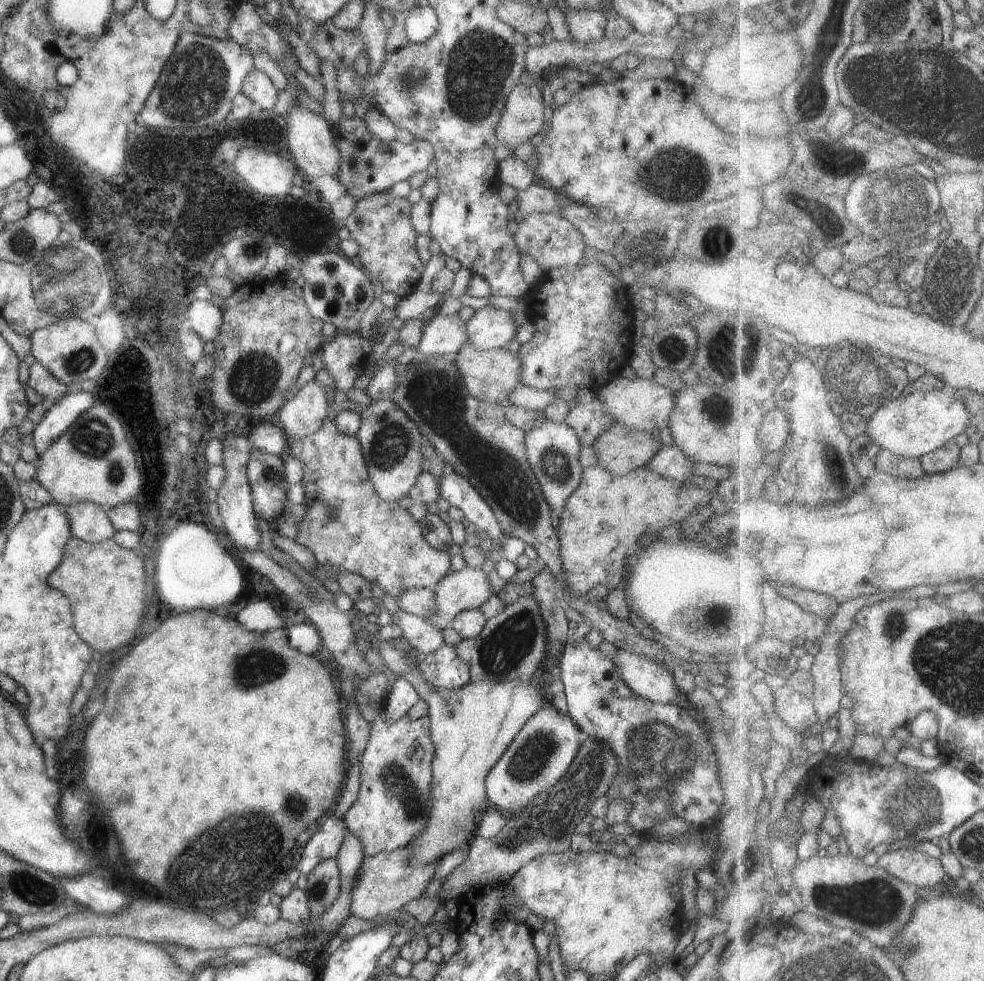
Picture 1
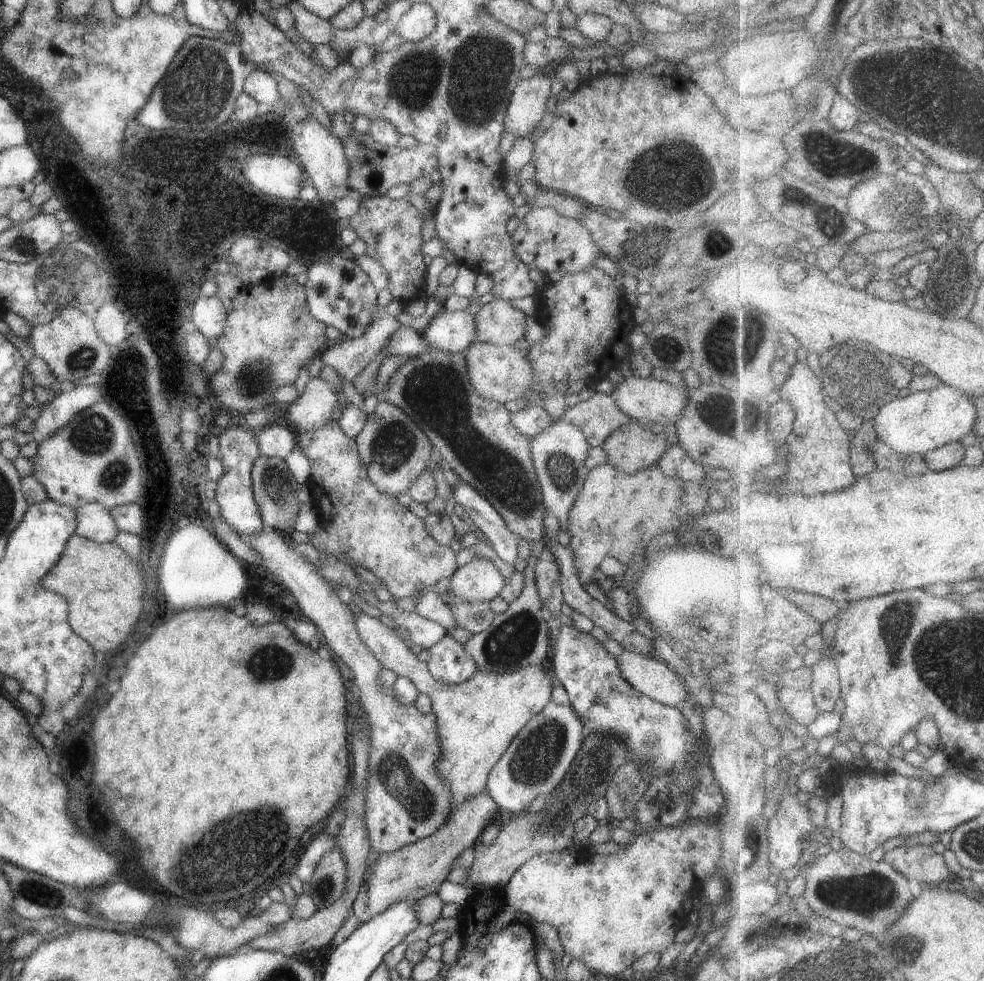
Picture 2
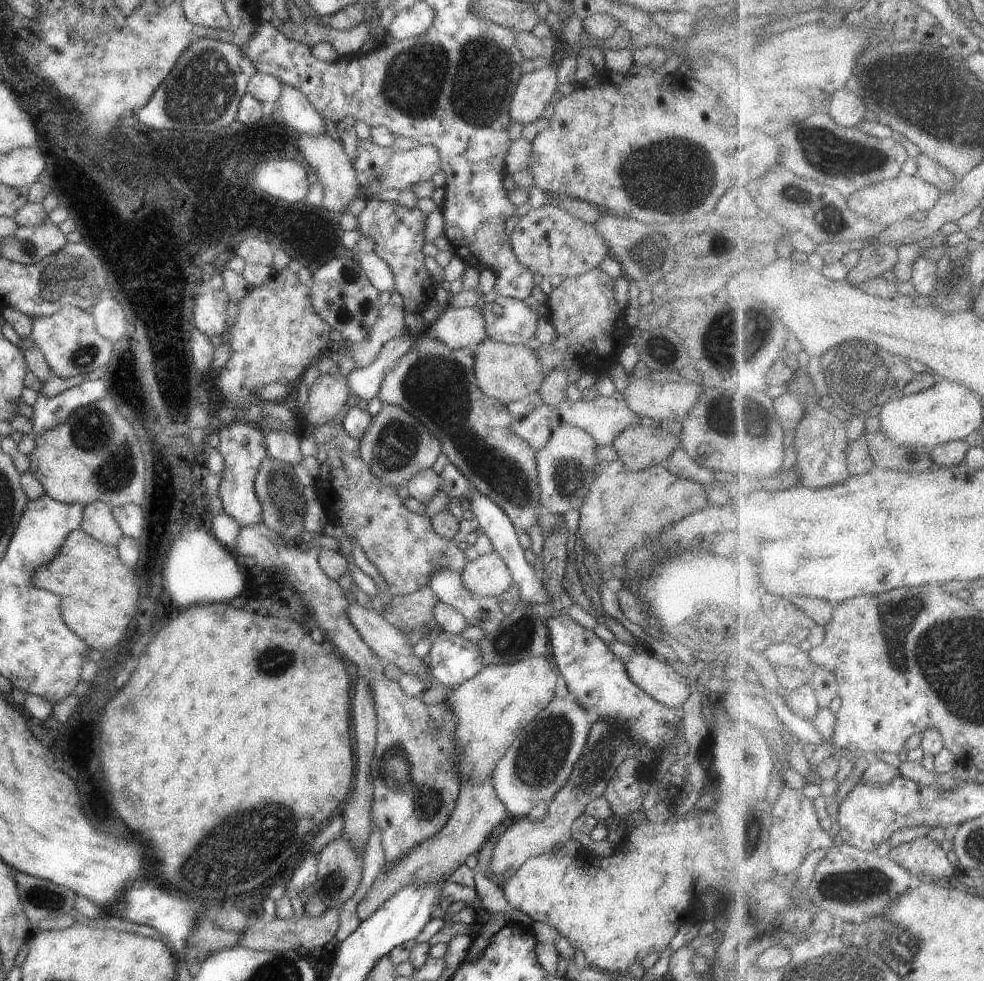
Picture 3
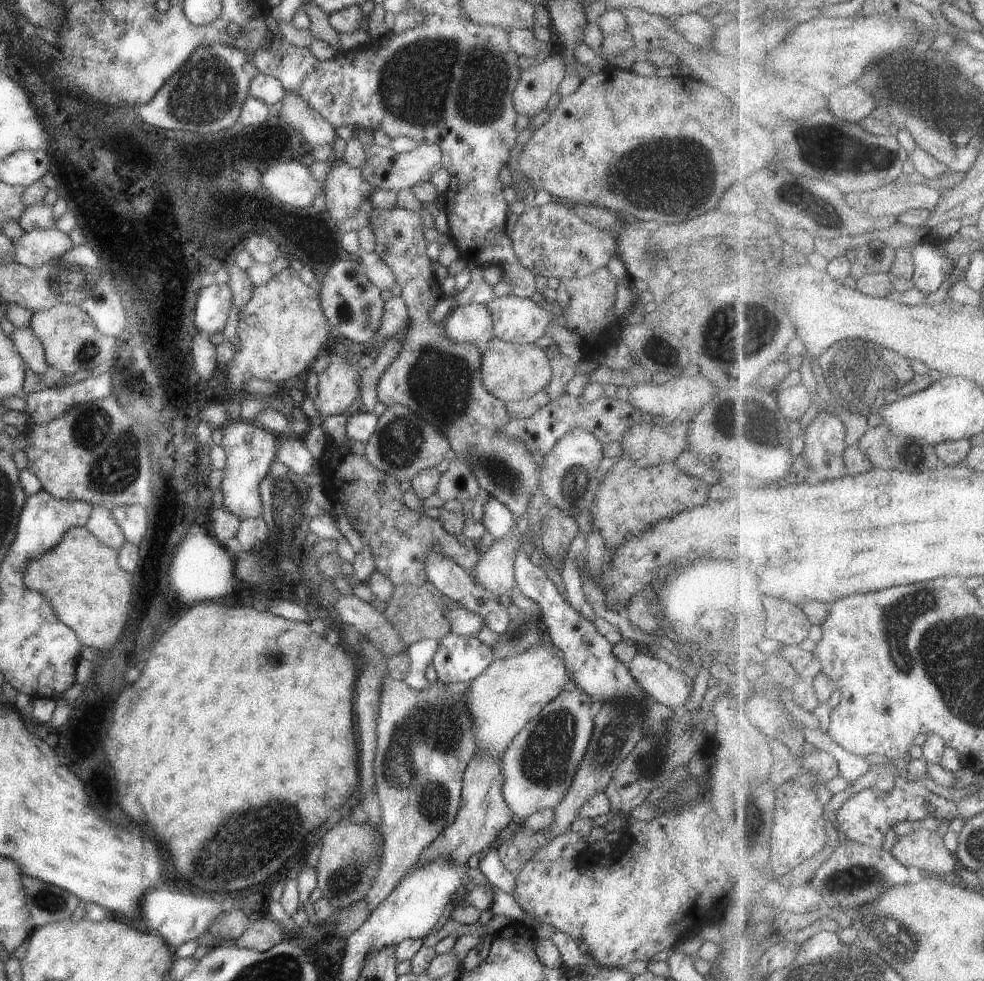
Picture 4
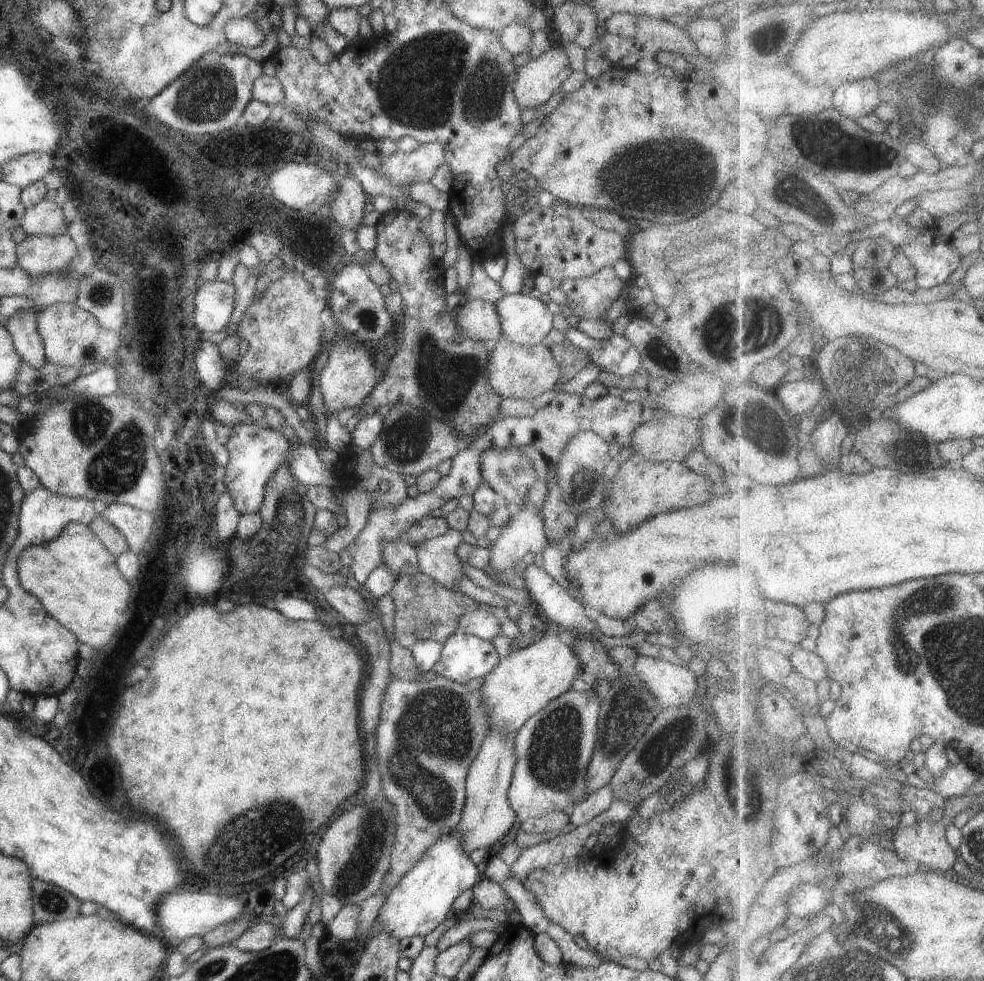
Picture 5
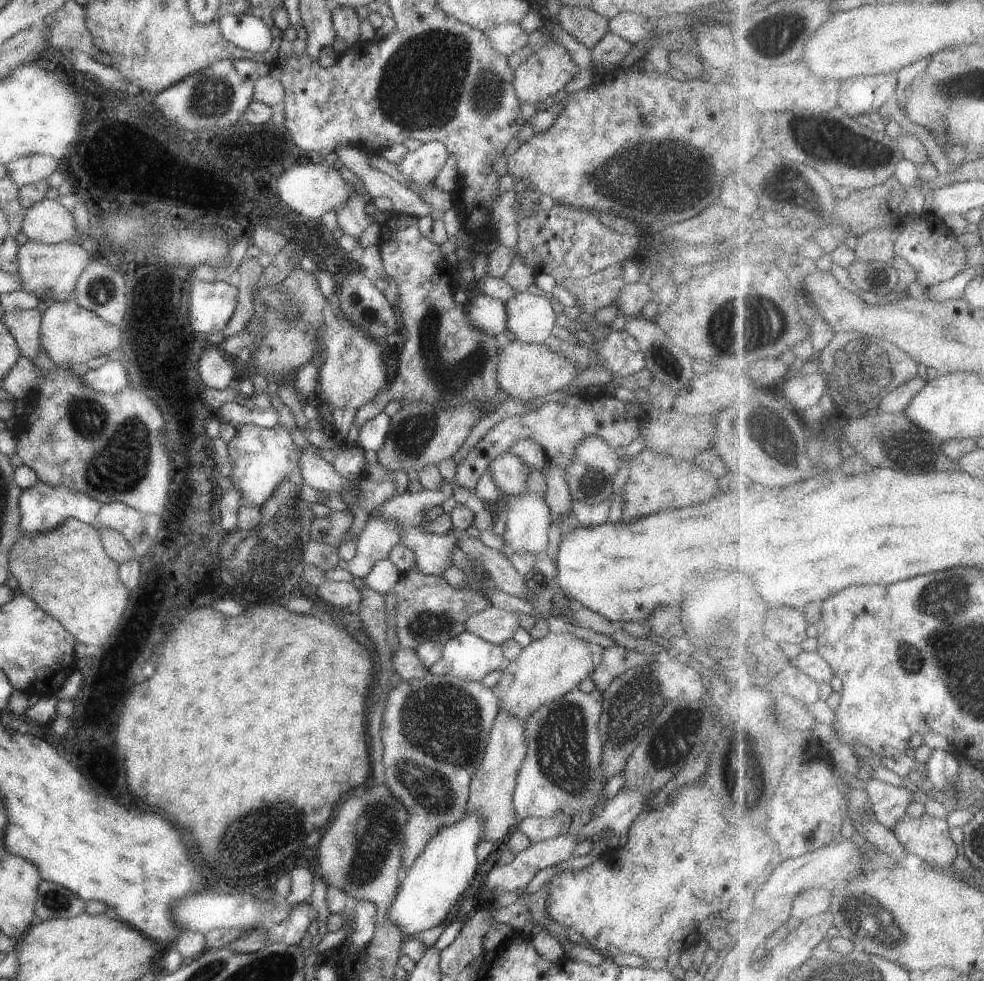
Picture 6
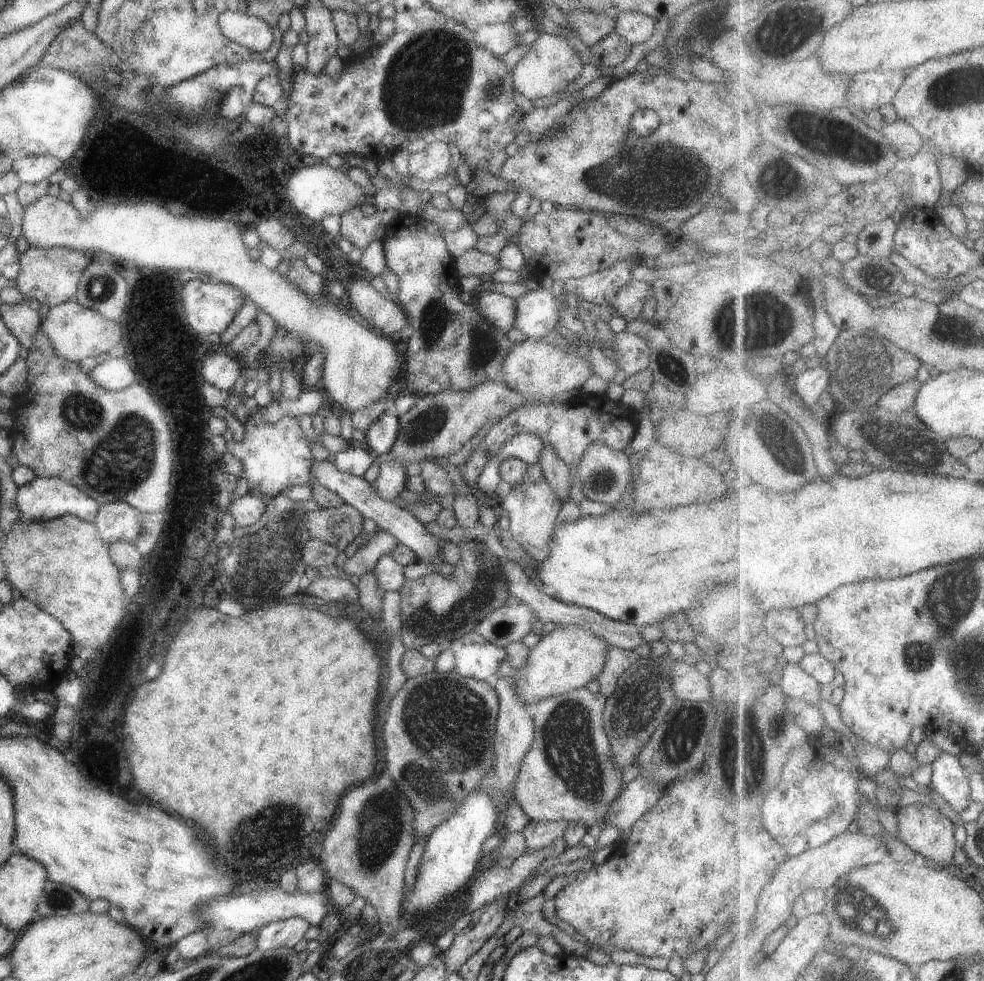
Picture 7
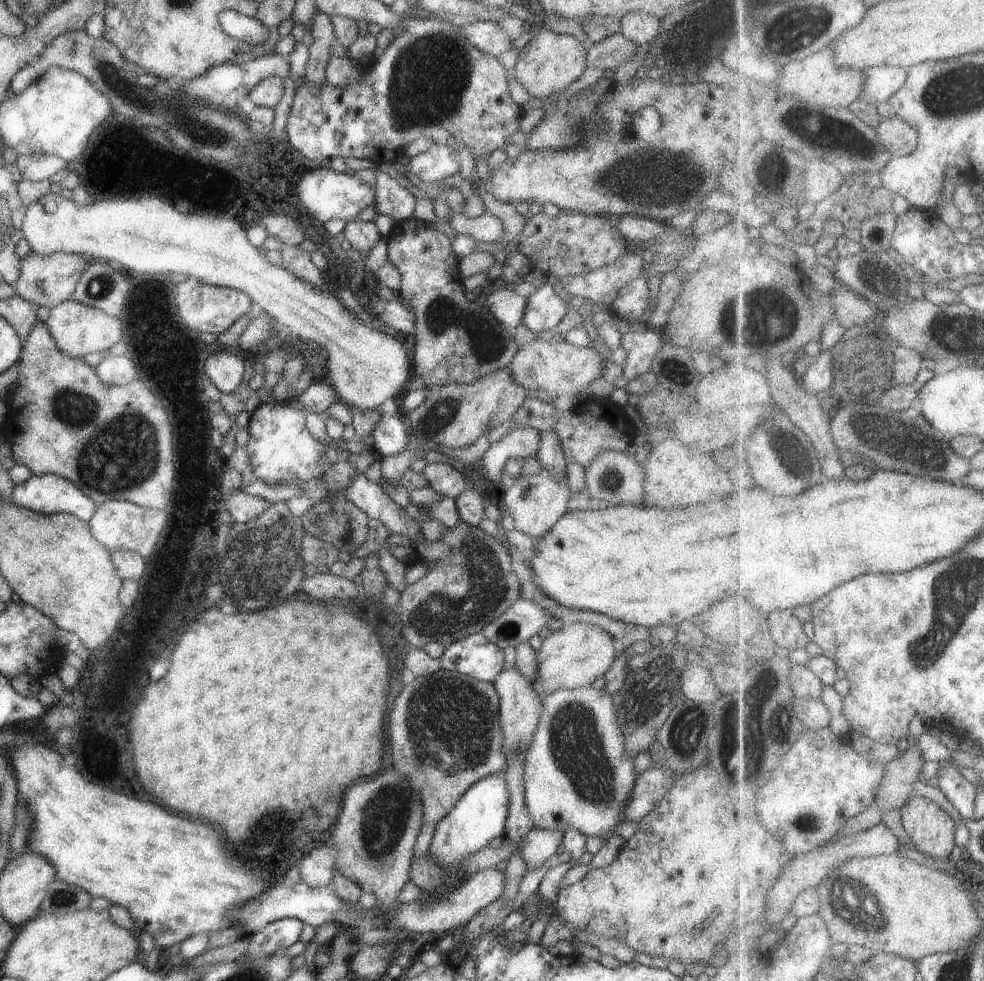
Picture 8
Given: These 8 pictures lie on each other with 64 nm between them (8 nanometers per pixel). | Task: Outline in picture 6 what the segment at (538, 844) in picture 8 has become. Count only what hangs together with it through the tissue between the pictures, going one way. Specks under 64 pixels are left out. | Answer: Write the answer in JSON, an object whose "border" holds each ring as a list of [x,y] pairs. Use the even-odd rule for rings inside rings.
{"border":[[[566,813],[555,814],[548,818],[526,817],[521,820],[517,830],[531,838],[534,843],[562,838],[570,828],[571,816]]]}

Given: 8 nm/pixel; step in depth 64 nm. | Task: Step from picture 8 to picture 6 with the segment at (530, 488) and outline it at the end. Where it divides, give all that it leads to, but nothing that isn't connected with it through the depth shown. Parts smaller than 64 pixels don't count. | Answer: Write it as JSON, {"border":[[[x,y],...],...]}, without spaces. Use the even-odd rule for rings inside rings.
{"border":[[[526,490],[523,495],[510,497],[506,502],[505,533],[502,534],[506,549],[501,553],[510,554],[546,552],[549,543],[549,528],[553,523],[551,511],[544,498]]]}

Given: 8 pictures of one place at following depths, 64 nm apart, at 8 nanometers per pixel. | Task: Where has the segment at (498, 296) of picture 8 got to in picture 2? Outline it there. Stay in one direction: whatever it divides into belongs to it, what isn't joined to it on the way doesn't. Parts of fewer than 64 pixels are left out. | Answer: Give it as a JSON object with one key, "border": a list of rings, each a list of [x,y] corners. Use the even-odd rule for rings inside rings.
{"border":[[[440,309],[429,325],[422,330],[428,349],[454,354],[466,354],[469,344],[477,340],[476,335],[475,318],[465,310],[452,312]]]}

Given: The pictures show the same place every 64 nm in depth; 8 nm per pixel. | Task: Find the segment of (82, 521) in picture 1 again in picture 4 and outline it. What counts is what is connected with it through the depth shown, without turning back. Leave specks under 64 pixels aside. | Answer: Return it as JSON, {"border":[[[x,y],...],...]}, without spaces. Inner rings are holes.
{"border":[[[105,505],[94,506],[85,527],[101,544],[118,551],[127,540],[120,525],[116,524],[111,511],[112,508]]]}

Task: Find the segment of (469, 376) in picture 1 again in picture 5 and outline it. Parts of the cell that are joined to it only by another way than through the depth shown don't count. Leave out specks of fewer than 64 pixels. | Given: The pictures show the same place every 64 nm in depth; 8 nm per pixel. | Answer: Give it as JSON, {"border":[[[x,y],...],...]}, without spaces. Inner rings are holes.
{"border":[[[502,339],[490,348],[488,362],[488,384],[501,396],[502,400],[518,398],[518,400],[532,401],[545,390],[556,388],[561,377],[559,364],[554,360],[550,347],[542,343],[528,346]]]}

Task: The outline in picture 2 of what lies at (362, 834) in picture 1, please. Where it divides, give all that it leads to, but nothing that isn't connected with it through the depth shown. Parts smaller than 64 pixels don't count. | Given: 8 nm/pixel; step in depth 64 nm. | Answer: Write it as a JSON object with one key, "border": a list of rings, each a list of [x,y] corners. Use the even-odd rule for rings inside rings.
{"border":[[[262,532],[255,537],[244,537],[251,546],[255,555],[264,560],[264,566],[286,585],[290,594],[296,598],[296,602],[302,614],[313,622],[318,629],[323,643],[324,651],[333,657],[336,662],[341,662],[354,675],[351,687],[357,692],[361,707],[365,711],[369,722],[370,750],[368,755],[368,776],[365,780],[363,825],[369,834],[369,845],[376,853],[391,853],[403,846],[415,843],[417,840],[434,834],[448,820],[448,814],[452,812],[451,792],[437,771],[437,760],[441,750],[436,732],[436,719],[433,713],[422,714],[415,706],[415,702],[408,706],[396,700],[392,687],[382,687],[377,682],[378,673],[383,666],[373,656],[372,651],[362,642],[355,625],[355,614],[350,612],[348,606],[342,604],[334,592],[328,586],[327,580],[316,573],[316,570],[304,558],[293,550],[293,543],[282,540],[276,532]]]}

